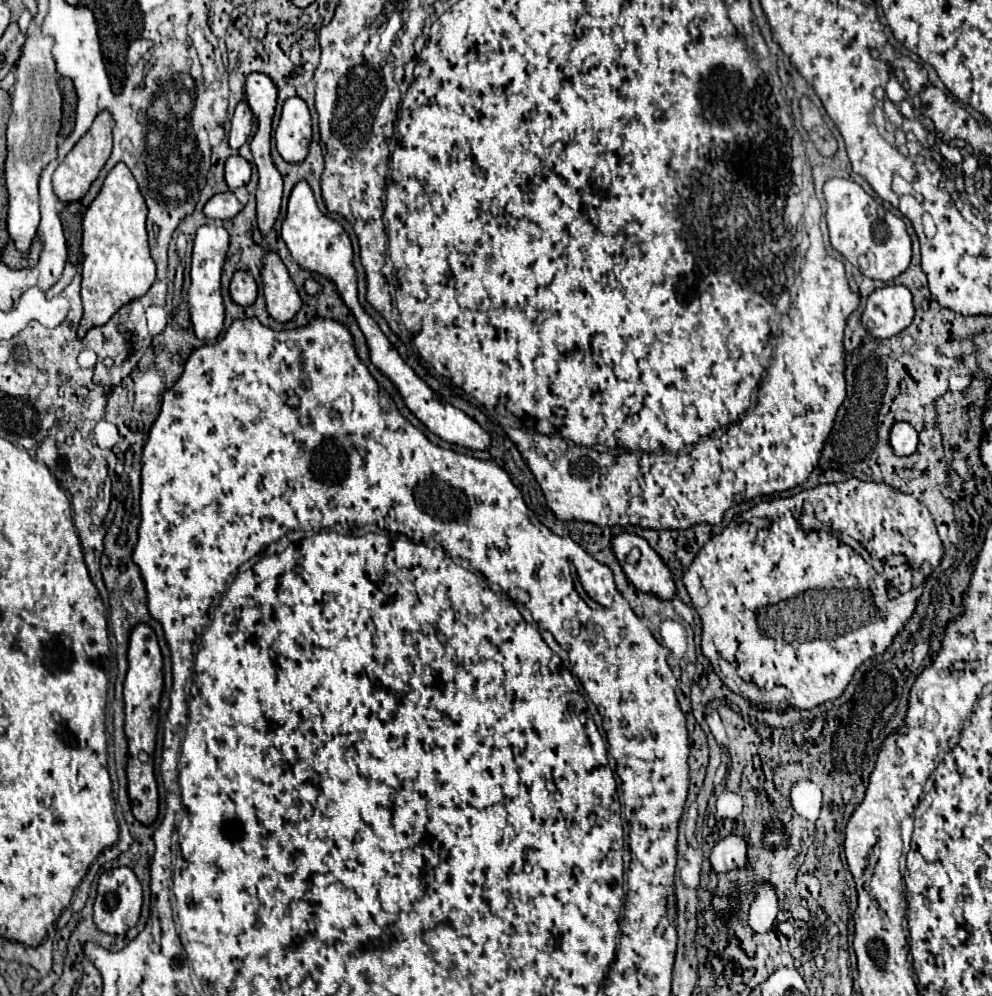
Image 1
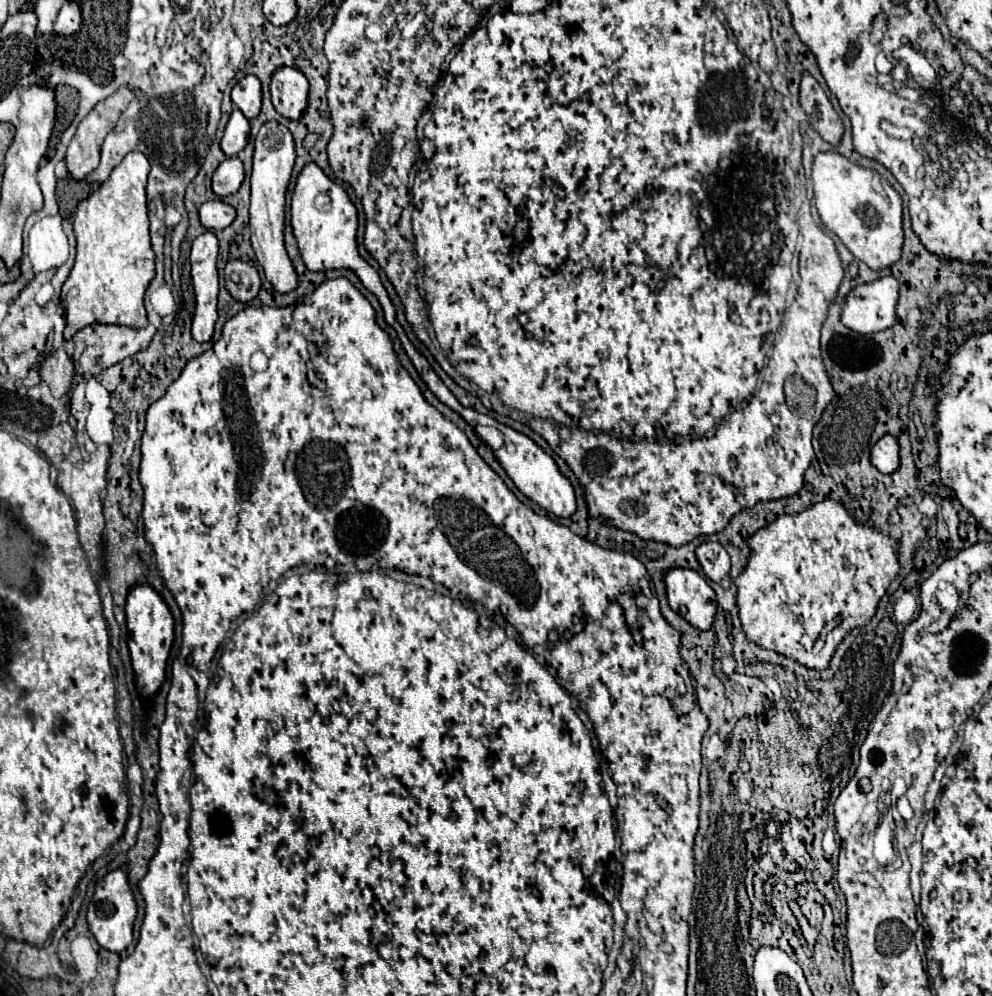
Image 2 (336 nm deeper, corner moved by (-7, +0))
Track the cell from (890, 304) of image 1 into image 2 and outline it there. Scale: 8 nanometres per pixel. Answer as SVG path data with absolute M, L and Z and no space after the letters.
M879 277L849 291L841 311L841 323L859 333L877 333L895 325L899 283L895 277Z

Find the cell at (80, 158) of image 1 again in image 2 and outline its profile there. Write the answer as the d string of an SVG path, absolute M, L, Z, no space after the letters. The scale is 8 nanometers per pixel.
M123 85L123 87L119 87L113 95L109 95L109 97L103 99L103 101L99 101L99 103L91 109L91 113L79 123L77 133L75 133L75 137L71 139L71 143L69 143L69 147L67 147L67 155L65 155L65 161L67 161L67 167L69 167L69 175L71 175L73 179L85 179L93 169L97 169L97 165L99 165L99 151L101 151L101 145L103 145L103 139L105 139L105 135L115 127L119 115L127 109L127 105L133 101L133 97L135 97L135 95L133 95L133 89L127 87L127 85Z

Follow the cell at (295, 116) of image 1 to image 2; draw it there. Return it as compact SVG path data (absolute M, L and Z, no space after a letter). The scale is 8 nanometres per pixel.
M279 67L271 75L271 101L287 119L299 119L307 107L309 83L297 67Z

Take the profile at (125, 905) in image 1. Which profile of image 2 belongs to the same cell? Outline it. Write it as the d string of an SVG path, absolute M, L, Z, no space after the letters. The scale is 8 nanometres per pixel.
M115 869L115 871L107 873L101 881L97 881L93 899L91 899L89 909L87 909L87 923L89 923L93 937L97 939L97 943L103 949L113 951L113 953L121 953L123 949L129 947L129 943L133 941L135 915L137 915L137 905L135 905L131 887L127 883L125 871Z

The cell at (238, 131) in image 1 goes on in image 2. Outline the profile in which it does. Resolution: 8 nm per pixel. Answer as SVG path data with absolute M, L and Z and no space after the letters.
M233 109L221 139L221 151L227 157L235 157L247 145L247 139L249 139L249 121L239 109Z

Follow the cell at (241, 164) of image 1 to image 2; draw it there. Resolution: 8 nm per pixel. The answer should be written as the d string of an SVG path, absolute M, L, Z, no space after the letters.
M237 157L225 159L213 173L213 193L219 197L227 197L235 193L241 187L245 173L243 173L243 163Z

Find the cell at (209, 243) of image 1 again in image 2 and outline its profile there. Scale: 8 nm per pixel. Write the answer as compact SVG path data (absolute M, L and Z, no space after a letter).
M213 231L199 235L191 245L191 283L195 289L193 339L205 343L213 335L217 321L217 237Z

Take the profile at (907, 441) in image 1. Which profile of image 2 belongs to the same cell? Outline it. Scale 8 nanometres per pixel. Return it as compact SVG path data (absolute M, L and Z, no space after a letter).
M885 435L875 443L871 449L871 465L885 475L891 475L899 467L899 443L893 435Z

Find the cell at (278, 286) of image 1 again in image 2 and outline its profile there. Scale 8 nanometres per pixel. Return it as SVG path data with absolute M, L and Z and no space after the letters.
M265 123L255 139L255 153L253 153L253 173L251 173L251 245L255 249L257 261L261 263L265 277L271 281L275 291L287 293L297 287L297 273L293 263L285 251L283 243L283 221L285 221L285 193L291 177L295 161L295 143L291 131L277 123Z

